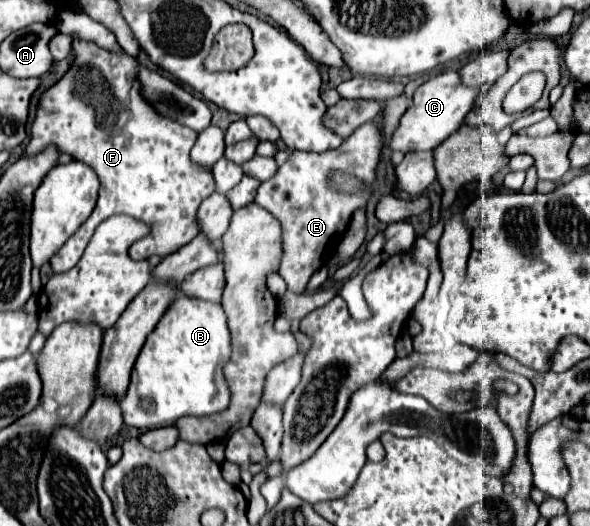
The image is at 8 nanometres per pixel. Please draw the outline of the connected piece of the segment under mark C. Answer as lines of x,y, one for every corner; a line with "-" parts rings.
444,71
436,77
430,77
414,91
412,107
408,107
408,111
400,119
400,125
396,127
396,133
392,133
392,141
388,143
388,149
402,153
432,151
464,123
464,117
476,103
476,97
482,95
482,91
484,89
478,87
464,87
456,71

